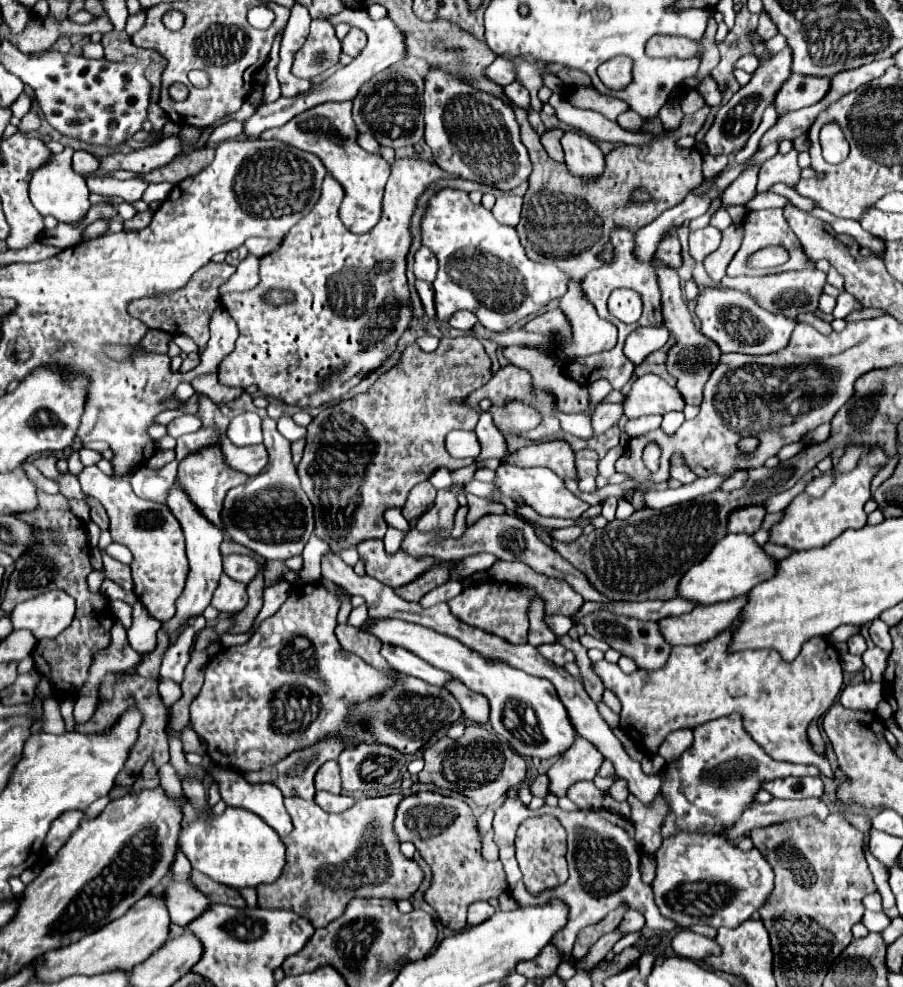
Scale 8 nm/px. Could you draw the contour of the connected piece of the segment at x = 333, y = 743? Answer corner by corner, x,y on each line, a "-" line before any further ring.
325,739
325,741
319,741
311,747
305,747
303,751
295,751
291,753
287,759
279,761
277,765
273,767
267,767
263,771
257,771
257,773
247,773
245,779
249,783
273,783
275,787
281,789
281,793
285,797
291,797
291,795
297,795
305,801
311,801
313,795
315,795
315,787
313,787
313,777
317,773
317,769
327,761
327,759
337,759
339,753
347,747
345,741
339,741
339,739

